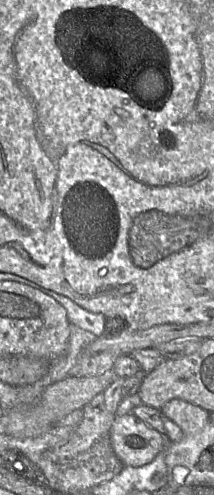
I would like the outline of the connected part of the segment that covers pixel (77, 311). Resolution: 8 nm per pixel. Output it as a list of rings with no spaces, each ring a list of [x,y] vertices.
[[[29,284],[25,285],[35,288],[48,296],[51,296],[58,303],[60,303],[67,311],[69,323],[74,324],[83,330],[89,331],[97,337],[102,336],[104,333],[107,318],[103,314],[90,312],[79,306],[70,298],[47,288],[42,290]]]

